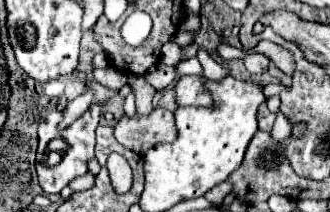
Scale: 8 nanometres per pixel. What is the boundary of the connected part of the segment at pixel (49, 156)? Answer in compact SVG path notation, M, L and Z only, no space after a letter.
M95 102L83 112L73 124L67 128L59 128L59 122L63 120L63 112L53 110L47 112L39 124L39 148L37 148L37 176L39 184L47 194L61 192L71 178L77 178L87 172L87 164L91 158L95 158L95 128L99 126L101 112L105 102Z

